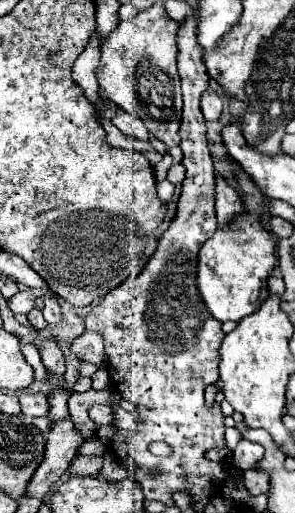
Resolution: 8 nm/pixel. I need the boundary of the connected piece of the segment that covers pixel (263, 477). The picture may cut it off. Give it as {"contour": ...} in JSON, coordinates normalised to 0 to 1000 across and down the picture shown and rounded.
{"contour":[[[834,916],[827,920],[827,932],[834,932],[834,951],[875,967],[875,963],[908,963],[915,955],[915,924],[902,924],[895,916]]]}

